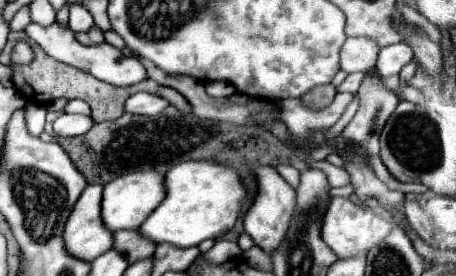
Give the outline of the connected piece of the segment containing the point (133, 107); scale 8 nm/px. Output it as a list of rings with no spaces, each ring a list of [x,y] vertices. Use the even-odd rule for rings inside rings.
[[[138,92],[138,94],[134,94],[134,96],[130,96],[126,100],[124,112],[128,112],[128,114],[144,114],[144,116],[156,116],[166,106],[168,106],[168,102],[164,98],[148,94],[148,92]]]

